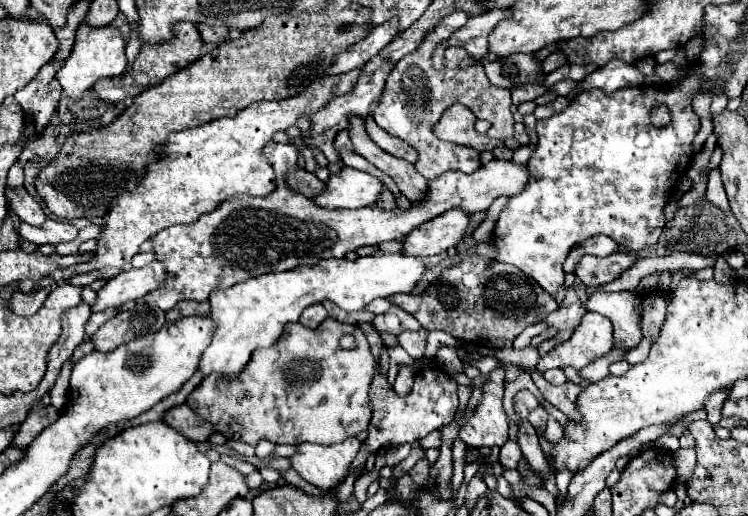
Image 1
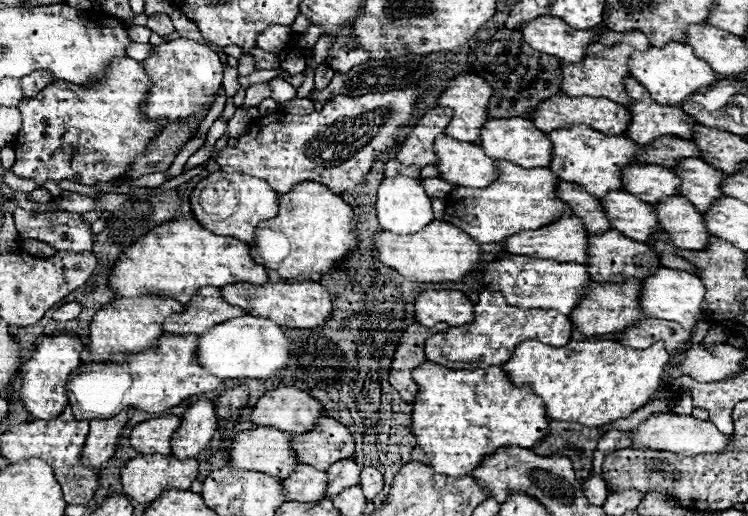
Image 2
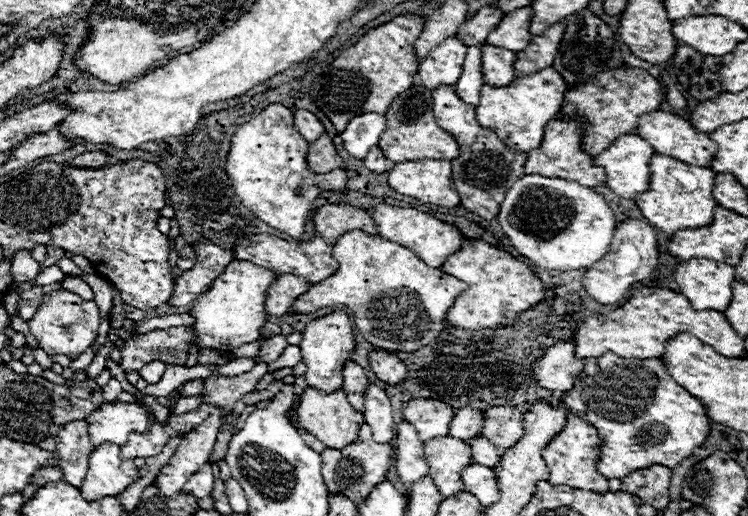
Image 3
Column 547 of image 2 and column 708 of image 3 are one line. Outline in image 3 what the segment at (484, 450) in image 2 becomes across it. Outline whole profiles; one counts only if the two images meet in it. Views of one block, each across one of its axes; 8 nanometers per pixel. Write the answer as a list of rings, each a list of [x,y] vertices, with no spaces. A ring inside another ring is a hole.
[[[614,354],[590,358],[562,402],[598,430],[602,438],[598,472],[608,480],[620,480],[652,464],[674,470],[710,434],[704,404],[668,376],[662,360],[622,360]]]

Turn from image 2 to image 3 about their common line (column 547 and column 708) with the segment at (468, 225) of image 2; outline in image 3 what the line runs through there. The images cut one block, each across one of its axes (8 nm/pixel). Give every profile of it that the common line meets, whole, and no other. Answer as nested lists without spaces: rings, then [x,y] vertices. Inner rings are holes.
[[[656,154],[650,160],[650,188],[634,198],[638,210],[662,232],[674,234],[684,228],[702,228],[714,220],[714,208],[718,202],[712,196],[714,172],[710,168],[690,166],[680,160]]]

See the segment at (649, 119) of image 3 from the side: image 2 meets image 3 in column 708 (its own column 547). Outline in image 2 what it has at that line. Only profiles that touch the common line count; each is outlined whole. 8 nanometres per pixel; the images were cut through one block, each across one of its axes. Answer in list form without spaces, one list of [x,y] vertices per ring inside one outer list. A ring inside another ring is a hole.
[[[516,118],[516,120],[488,120],[484,128],[480,130],[480,140],[476,142],[484,154],[488,154],[494,160],[508,160],[522,168],[538,168],[548,166],[552,156],[552,142],[542,130],[536,130],[530,120]]]

